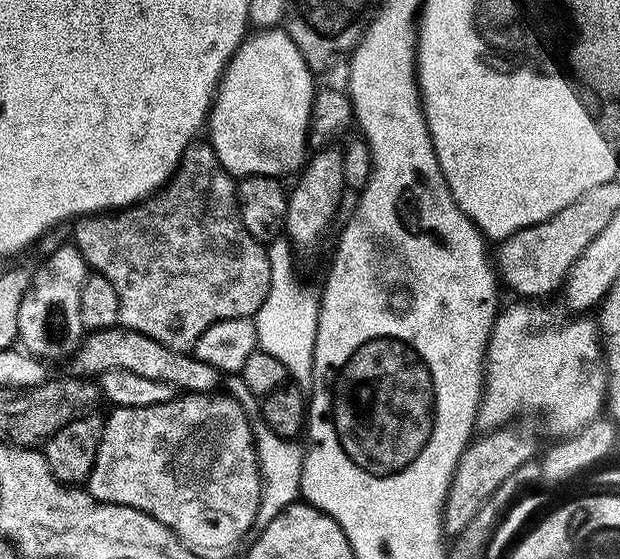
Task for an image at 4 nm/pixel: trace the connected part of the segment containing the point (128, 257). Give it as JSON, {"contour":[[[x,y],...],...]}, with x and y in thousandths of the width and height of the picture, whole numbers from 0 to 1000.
{"contour":[[[313,252],[297,268],[290,292],[284,297],[284,308],[256,342],[231,356],[227,363],[216,363],[210,370],[189,374],[179,381],[156,381],[147,388],[124,390],[119,399],[123,408],[116,413],[118,424],[123,426],[118,428],[119,440],[132,453],[144,479],[169,492],[187,513],[194,540],[194,578],[205,590],[221,592],[235,603],[248,603],[248,610],[255,610],[282,628],[303,628],[315,623],[319,603],[326,603],[326,596],[332,596],[332,589],[339,589],[339,581],[345,581],[352,574],[397,571],[411,565],[413,555],[419,551],[423,538],[429,538],[429,531],[435,524],[435,474],[439,467],[434,444],[427,436],[410,431],[410,424],[403,424],[403,417],[397,417],[387,394],[387,376],[381,370],[382,322],[356,299],[340,254],[323,254]]]}

